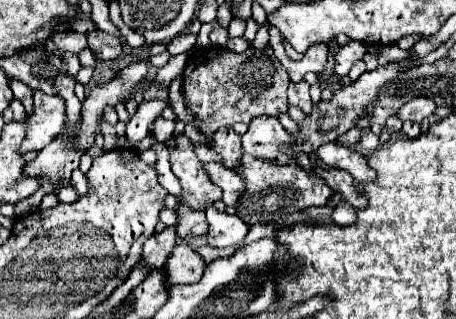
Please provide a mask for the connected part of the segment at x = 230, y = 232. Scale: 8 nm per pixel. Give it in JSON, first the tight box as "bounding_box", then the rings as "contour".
{"bounding_box":[206,206,250,248],"contour":[[[214,206],[206,208],[206,220],[210,224],[208,244],[216,248],[228,248],[240,244],[250,230],[250,226],[244,220],[240,220],[236,214],[230,216],[226,212],[218,212]]]}

